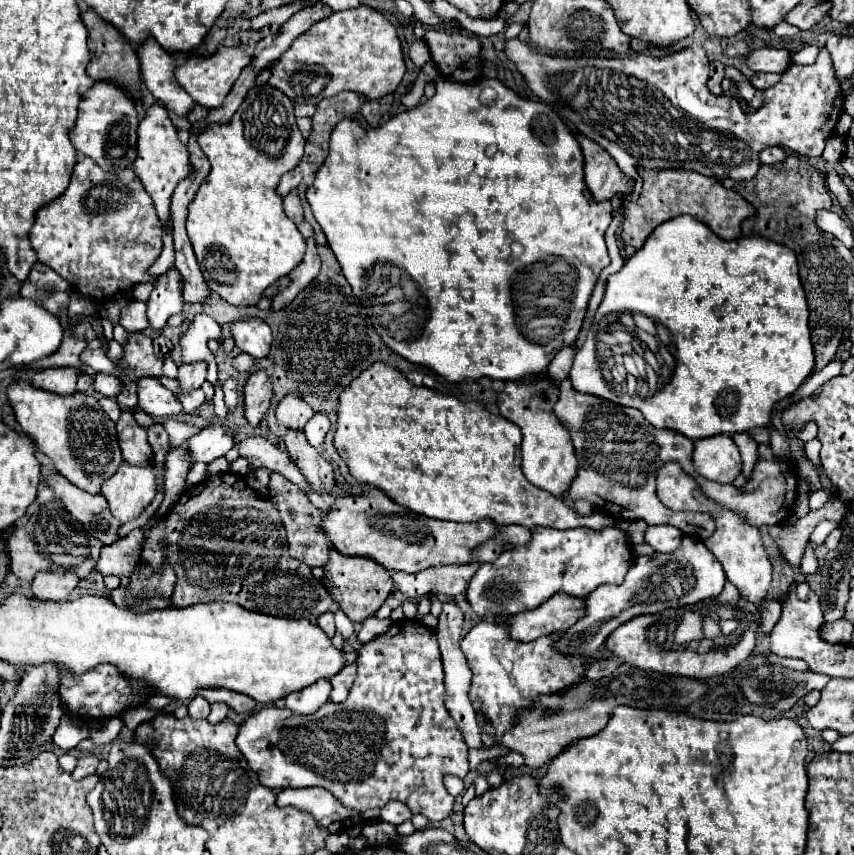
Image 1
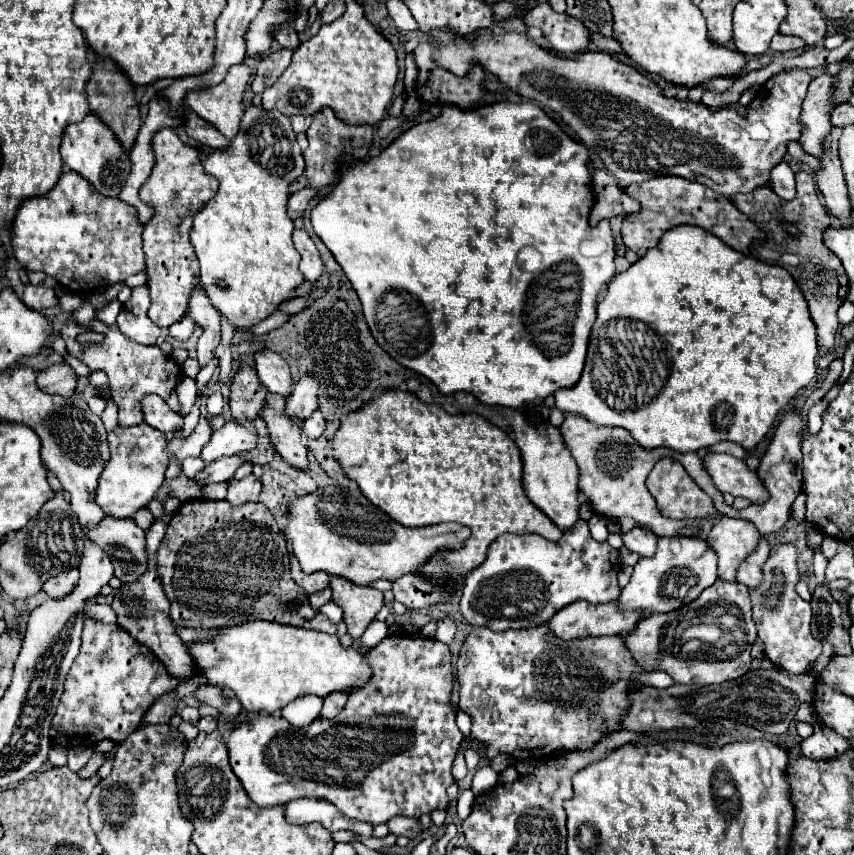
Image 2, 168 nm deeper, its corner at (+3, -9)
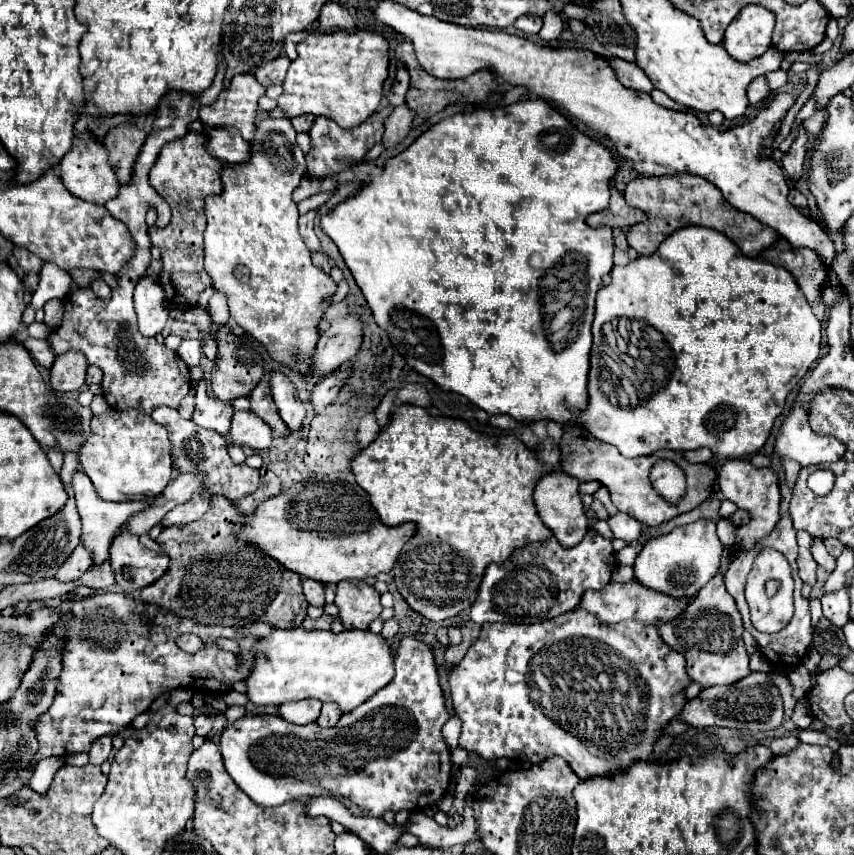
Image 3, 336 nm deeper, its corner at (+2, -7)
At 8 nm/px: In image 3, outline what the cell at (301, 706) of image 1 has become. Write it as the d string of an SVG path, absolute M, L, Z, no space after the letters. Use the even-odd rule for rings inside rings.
M298 700L298 702L284 702L280 706L280 716L292 724L308 724L320 716L322 702L320 700Z

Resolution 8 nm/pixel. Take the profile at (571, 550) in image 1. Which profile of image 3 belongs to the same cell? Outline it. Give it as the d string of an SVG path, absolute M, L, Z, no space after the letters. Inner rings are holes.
M594 528L588 530L584 540L574 548L562 548L554 538L540 544L530 544L504 564L488 566L480 592L470 610L470 620L476 624L484 622L518 622L536 624L542 620L556 618L574 610L582 594L588 588L604 588L610 582L612 570L616 568L616 552L612 542L600 536Z

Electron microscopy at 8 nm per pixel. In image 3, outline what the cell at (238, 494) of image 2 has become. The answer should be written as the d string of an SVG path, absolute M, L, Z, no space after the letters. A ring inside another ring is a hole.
M160 406L152 412L152 418L162 424L166 430L168 430L168 438L170 438L170 446L172 446L172 464L178 472L202 472L204 474L204 480L202 480L202 486L198 492L192 494L192 498L180 506L176 506L174 510L170 510L160 526L162 528L168 528L168 526L178 526L178 524L188 524L188 522L194 522L198 520L202 514L206 514L208 506L210 506L210 498L214 494L220 494L228 500L238 500L242 496L248 496L252 494L258 484L260 484L260 476L258 476L258 470L250 468L248 464L234 464L228 456L228 450L226 450L226 438L214 430L206 430L206 428L200 428L196 426L192 420L184 420L178 410L174 408L168 408L168 406Z

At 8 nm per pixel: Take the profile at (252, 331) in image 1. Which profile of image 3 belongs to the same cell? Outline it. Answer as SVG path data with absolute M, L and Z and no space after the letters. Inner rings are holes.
M270 372L272 374L272 396L274 402L280 410L280 418L284 420L284 424L288 426L290 432L296 432L304 426L306 420L306 404L300 402L300 396L296 392L296 388L292 386L292 382L288 380L288 376L280 374L280 372Z

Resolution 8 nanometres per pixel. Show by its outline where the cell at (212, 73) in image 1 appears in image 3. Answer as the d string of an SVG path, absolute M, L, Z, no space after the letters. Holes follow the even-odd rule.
M240 74L220 92L220 98L212 106L200 108L200 120L208 128L234 126L246 140L252 140L256 132L258 98L264 94L266 88L252 74Z

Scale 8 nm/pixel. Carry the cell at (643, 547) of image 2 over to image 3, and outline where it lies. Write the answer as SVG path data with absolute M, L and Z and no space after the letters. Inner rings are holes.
M616 512L614 516L610 516L608 526L610 526L614 538L622 538L622 540L626 540L630 544L636 544L638 536L642 532L642 524L636 522L632 516L624 514L624 512Z

